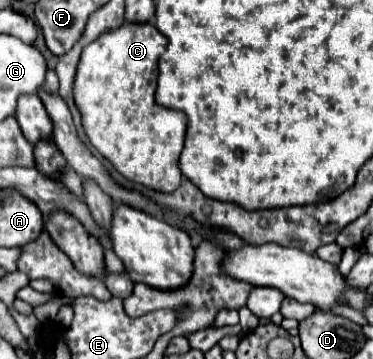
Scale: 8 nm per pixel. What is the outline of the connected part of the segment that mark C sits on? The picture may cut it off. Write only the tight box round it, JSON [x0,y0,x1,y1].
[74,23,186,193]

